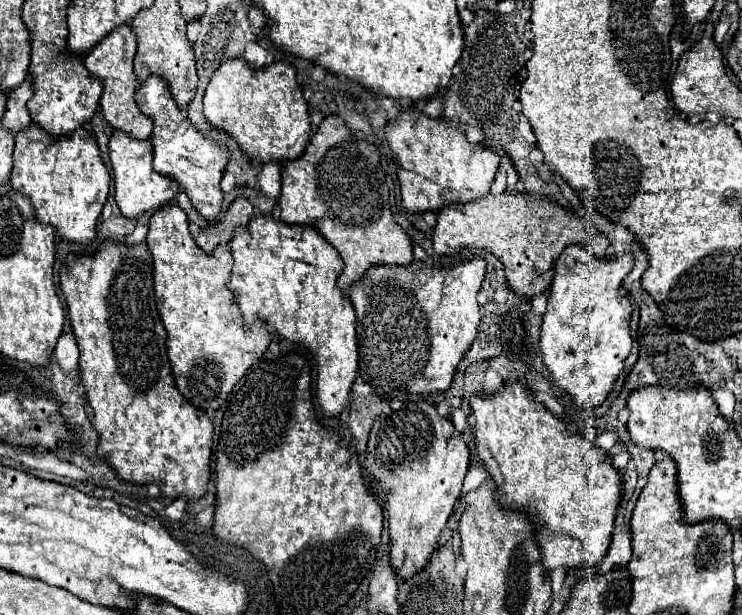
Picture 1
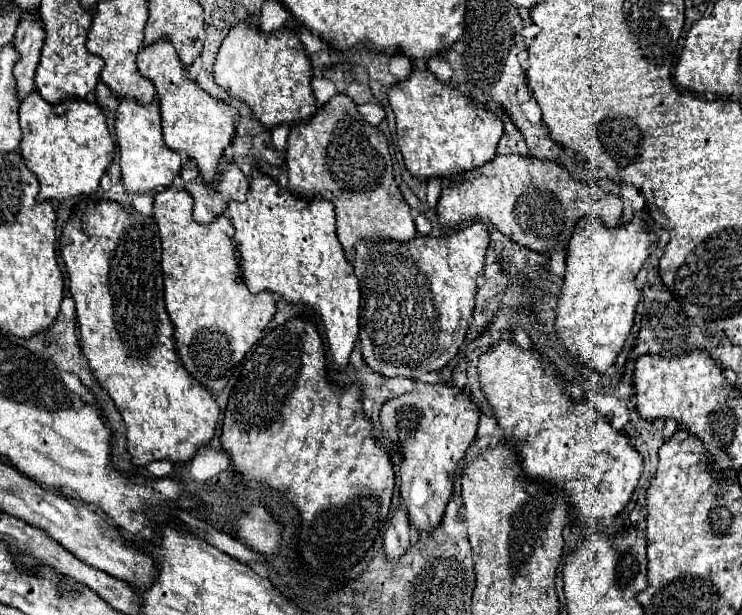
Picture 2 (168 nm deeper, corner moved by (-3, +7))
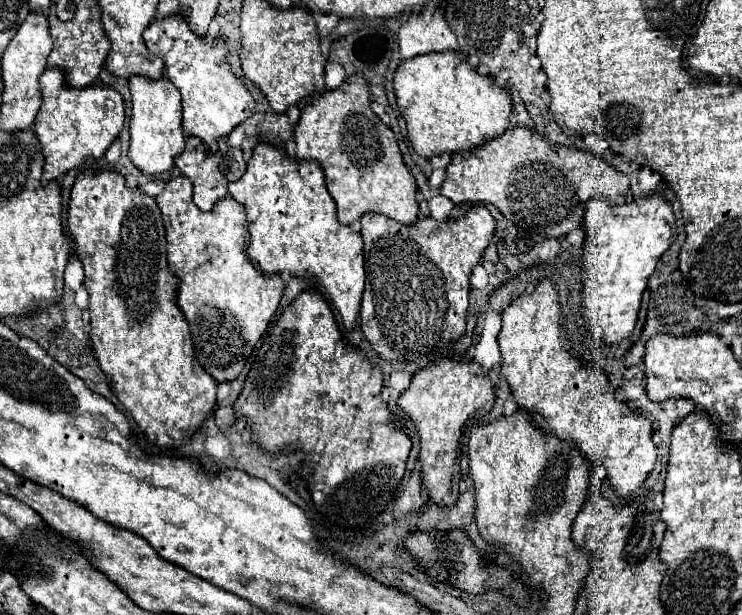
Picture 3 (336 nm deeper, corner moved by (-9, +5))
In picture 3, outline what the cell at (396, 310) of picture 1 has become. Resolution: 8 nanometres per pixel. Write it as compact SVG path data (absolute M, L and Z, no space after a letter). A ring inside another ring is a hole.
M475 206L469 214L447 220L447 226L433 218L417 220L413 226L403 226L397 220L391 220L381 214L365 214L361 220L361 238L365 252L365 292L361 302L361 330L371 342L371 348L381 360L413 364L413 356L419 356L417 368L431 364L441 352L457 342L465 334L465 318L469 306L469 276L473 264L477 266L483 258L485 248L489 246L495 232L495 220L485 206Z

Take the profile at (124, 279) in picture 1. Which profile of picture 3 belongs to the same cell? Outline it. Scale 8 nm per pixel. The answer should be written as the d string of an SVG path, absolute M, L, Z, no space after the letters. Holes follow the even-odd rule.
M79 172L73 190L71 190L71 202L69 202L69 232L75 242L75 256L81 260L83 270L85 270L85 280L83 286L89 292L89 314L91 314L91 342L93 342L93 352L97 354L97 362L101 370L105 372L109 386L113 394L119 398L123 408L131 412L133 420L137 422L139 430L145 434L149 444L159 444L163 450L167 448L179 448L187 436L191 436L197 428L203 426L205 418L215 412L217 406L217 382L197 364L197 358L193 354L193 344L191 344L191 332L185 316L177 310L175 306L175 292L177 292L177 278L169 272L167 268L167 252L165 252L165 228L163 228L163 218L159 212L157 202L143 194L139 188L127 188L125 178L119 172Z

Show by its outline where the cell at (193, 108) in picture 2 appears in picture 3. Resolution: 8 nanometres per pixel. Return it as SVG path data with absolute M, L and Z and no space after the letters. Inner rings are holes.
M181 16L153 20L147 26L143 40L151 54L163 58L165 62L163 76L167 76L181 92L183 104L181 126L185 134L199 136L207 146L207 154L213 156L217 152L217 140L227 138L235 126L239 126L255 112L255 100L251 98L251 92L245 88L243 80L231 72L229 64L225 62L227 48L223 46L223 42L209 46L205 38L199 38L191 32L189 24Z

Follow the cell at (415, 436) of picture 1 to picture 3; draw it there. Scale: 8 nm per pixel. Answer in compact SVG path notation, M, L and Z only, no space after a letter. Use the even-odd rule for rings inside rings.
M441 357L429 368L417 372L411 386L399 396L397 406L407 414L419 434L419 474L421 488L437 506L455 506L459 497L460 447L463 428L471 420L481 420L493 406L495 392L489 386L487 372L467 359Z

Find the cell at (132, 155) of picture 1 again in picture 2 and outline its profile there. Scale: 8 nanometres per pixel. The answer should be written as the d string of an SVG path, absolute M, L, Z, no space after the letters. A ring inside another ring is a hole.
M123 98L117 108L115 120L115 134L121 152L121 174L123 186L131 194L141 192L155 192L171 186L173 178L179 176L181 170L181 156L179 152L167 148L161 136L161 114L159 114L159 100L153 98L149 104L135 102L135 98Z

